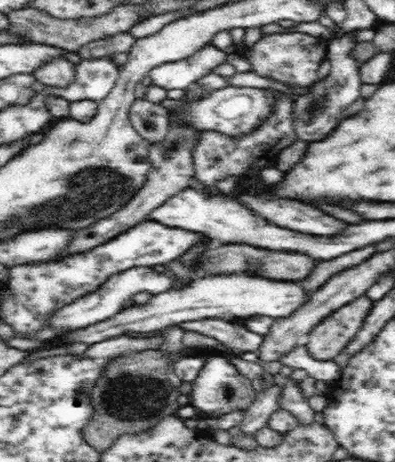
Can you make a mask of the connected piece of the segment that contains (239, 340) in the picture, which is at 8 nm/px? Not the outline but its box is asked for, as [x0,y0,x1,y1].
[158,318,263,355]

